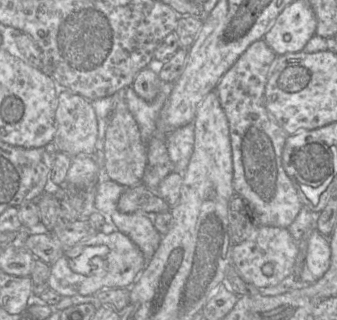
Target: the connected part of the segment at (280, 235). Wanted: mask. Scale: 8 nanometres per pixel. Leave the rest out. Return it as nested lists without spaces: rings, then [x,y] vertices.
[[[259,226],[251,238],[233,245],[231,265],[245,282],[257,288],[273,287],[292,275],[298,251],[298,241],[287,228]]]

